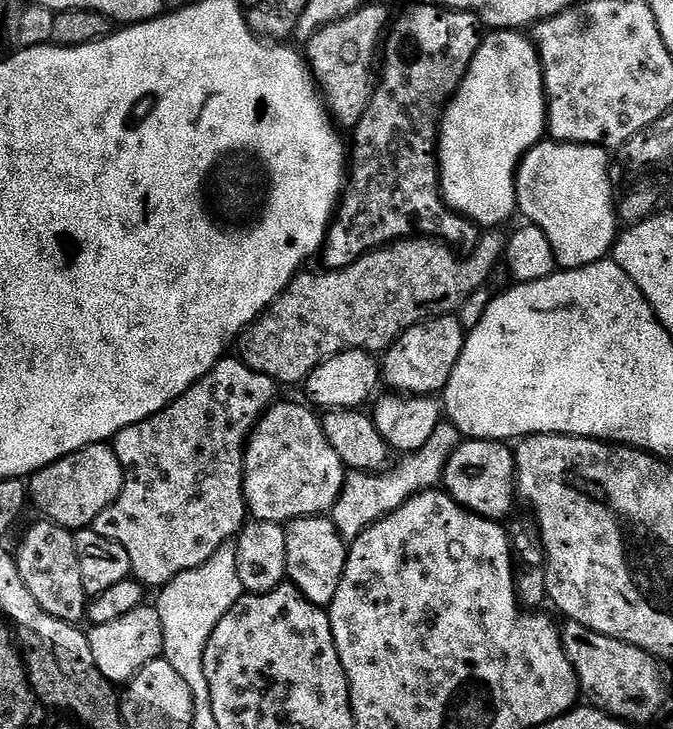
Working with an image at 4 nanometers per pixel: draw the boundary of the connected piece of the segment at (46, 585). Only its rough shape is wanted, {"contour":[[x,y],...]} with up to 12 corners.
{"contour":[[43,518],[16,561],[46,614],[85,619],[73,529]]}

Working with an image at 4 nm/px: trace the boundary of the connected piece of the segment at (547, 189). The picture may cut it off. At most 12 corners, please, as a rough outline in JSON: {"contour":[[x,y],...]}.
{"contour":[[545,138],[520,160],[519,215],[561,269],[618,235],[609,149]]}

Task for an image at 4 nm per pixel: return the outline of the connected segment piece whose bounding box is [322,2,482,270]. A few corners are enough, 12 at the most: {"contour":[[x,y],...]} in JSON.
{"contour":[[472,12],[395,17],[322,249],[417,234],[472,252],[438,129],[481,39]]}

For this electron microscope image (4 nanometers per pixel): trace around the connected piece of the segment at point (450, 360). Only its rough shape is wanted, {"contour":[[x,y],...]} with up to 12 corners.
{"contour":[[450,315],[423,320],[383,353],[393,393],[443,393],[466,328]]}

